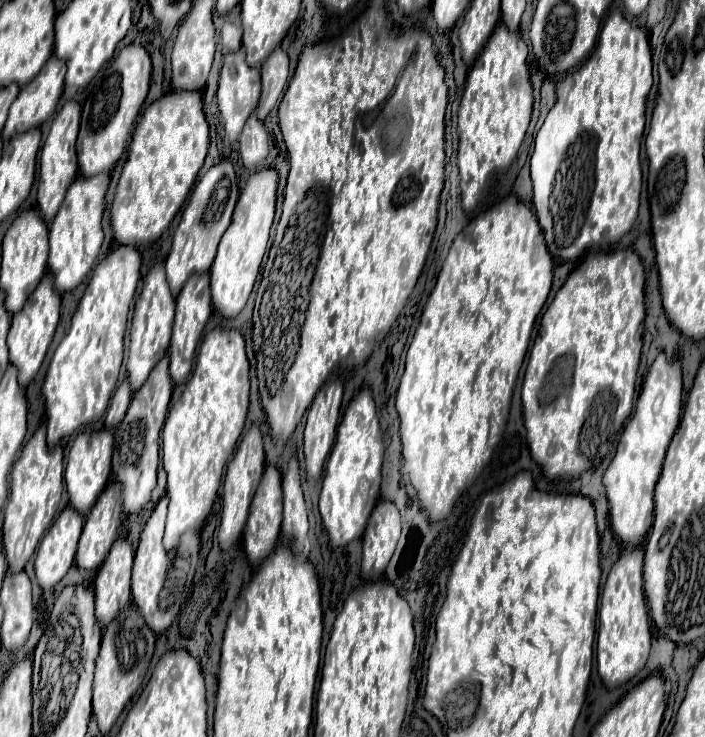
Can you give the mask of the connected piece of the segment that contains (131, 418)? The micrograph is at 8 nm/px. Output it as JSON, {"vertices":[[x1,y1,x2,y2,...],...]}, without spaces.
{"vertices":[[164,355,158,361,158,365,150,371,146,383,134,393,126,417,116,429,116,451,112,459,112,471,116,481,122,483,122,499,126,513,138,513,150,501,150,493,156,487,158,433,165,423,170,395,172,395,172,381,168,375,168,355]]}

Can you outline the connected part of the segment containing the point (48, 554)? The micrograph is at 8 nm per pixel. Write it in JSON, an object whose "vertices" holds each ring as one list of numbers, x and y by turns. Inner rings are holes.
{"vertices":[[68,505,40,541,34,569,42,589,52,589,72,567,82,527,84,517]]}

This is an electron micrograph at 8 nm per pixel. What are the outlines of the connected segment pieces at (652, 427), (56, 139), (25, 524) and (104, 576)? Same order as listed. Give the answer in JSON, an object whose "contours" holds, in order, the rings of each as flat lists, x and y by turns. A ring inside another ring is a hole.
{"contours":[[[660,353,642,383,634,413,626,423,616,447,616,455,604,473,606,497,610,503,610,525,614,533,630,547,638,547,640,543,644,543,646,533,652,527,654,485,658,481,670,439,680,423,680,413,682,413,680,361,678,357,668,359,664,353]],[[66,101,58,115,52,121,50,133,42,145,40,151,40,179,38,179,38,207,40,215,50,223,54,219,54,213,58,213,58,205,62,203,62,197,66,195,66,189,70,187,70,181,78,175,76,165,76,135,78,135,78,123,80,123,80,105,76,101]],[[42,421,36,433,30,437,30,441,24,445,10,473,10,495,8,495,8,505,4,509,2,543,4,543,8,569,12,573,20,573,24,569,40,537,54,521,62,495,62,473,64,473,62,459,64,453,60,445,56,445,54,449,46,445,46,421]],[[116,539,94,579,96,619,100,625,108,625,116,617,120,607,128,605,132,561,134,561,132,545,126,539]]]}

